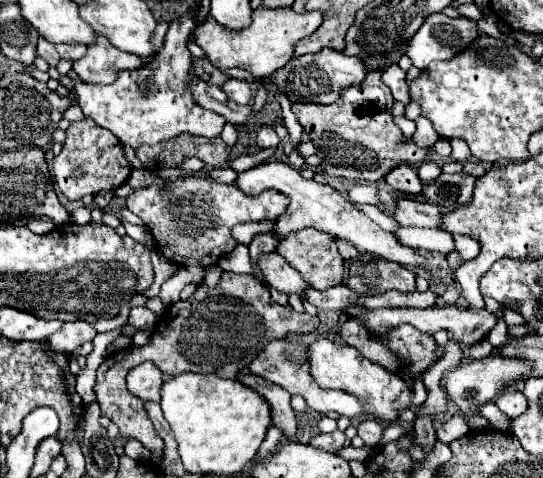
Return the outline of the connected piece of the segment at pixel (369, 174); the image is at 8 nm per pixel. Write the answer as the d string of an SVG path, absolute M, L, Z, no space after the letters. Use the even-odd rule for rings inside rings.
M371 71L363 79L361 85L347 87L331 105L317 105L317 103L295 103L291 109L297 115L301 127L315 143L317 157L321 159L321 171L333 177L345 177L351 181L367 181L377 183L385 179L385 175L399 167L401 163L423 163L429 161L433 153L427 147L419 147L413 139L407 139L399 127L393 123L393 95L383 85L381 73Z

